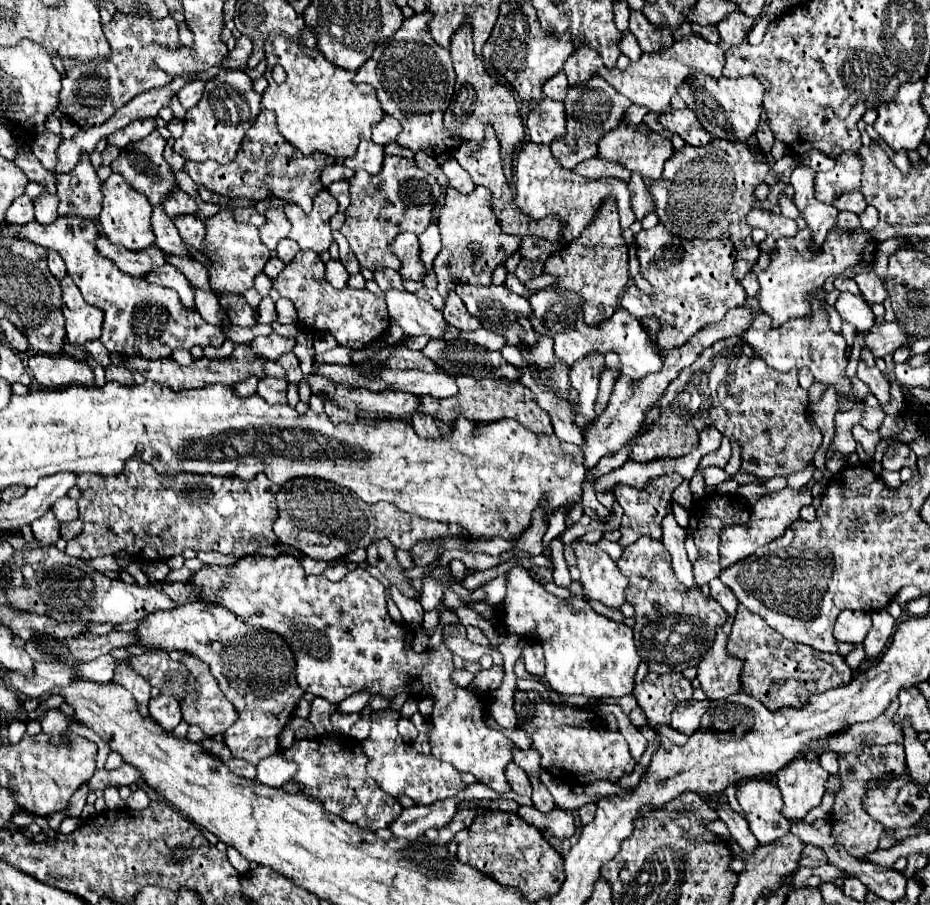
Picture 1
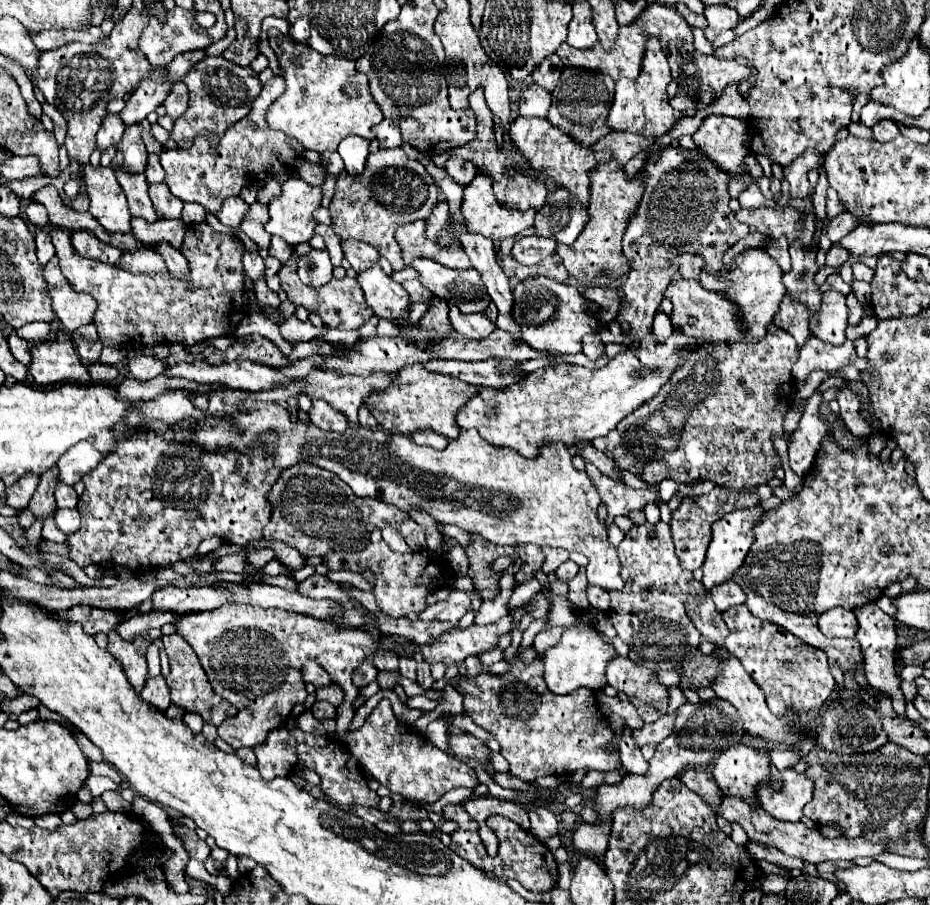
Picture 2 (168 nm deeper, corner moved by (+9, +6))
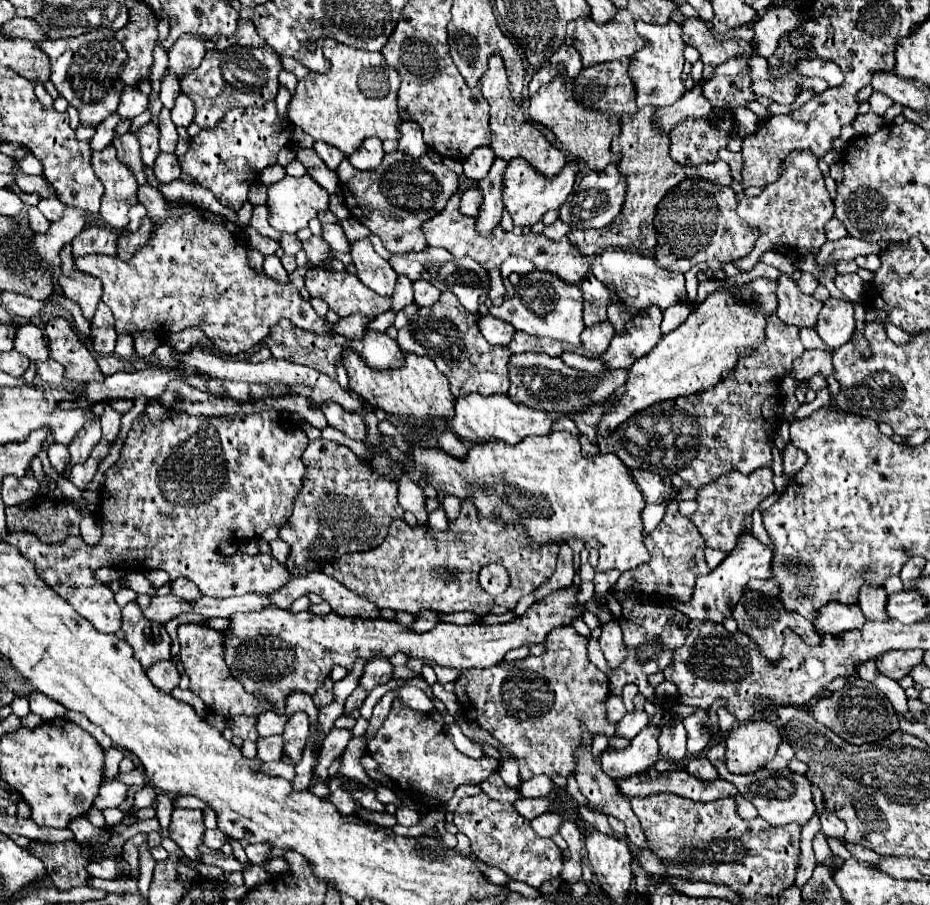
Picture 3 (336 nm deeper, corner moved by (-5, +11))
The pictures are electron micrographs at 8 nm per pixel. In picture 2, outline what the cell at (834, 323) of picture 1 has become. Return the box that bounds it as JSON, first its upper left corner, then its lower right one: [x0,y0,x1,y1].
[792,336,858,382]

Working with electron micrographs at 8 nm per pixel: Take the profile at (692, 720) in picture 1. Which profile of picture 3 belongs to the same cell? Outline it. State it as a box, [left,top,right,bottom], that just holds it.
[600,727,658,779]

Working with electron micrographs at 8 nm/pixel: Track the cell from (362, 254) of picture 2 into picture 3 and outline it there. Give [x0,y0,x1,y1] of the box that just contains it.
[338,217,370,241]

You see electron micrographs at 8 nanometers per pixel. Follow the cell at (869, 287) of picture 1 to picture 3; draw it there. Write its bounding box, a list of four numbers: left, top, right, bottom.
[854,255,880,271]

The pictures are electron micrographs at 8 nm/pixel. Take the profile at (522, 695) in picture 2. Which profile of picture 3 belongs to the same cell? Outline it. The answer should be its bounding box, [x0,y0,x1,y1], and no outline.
[452,627,616,781]

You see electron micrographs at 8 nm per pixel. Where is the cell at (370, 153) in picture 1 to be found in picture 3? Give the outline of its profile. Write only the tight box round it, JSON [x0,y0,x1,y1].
[350,137,384,169]

